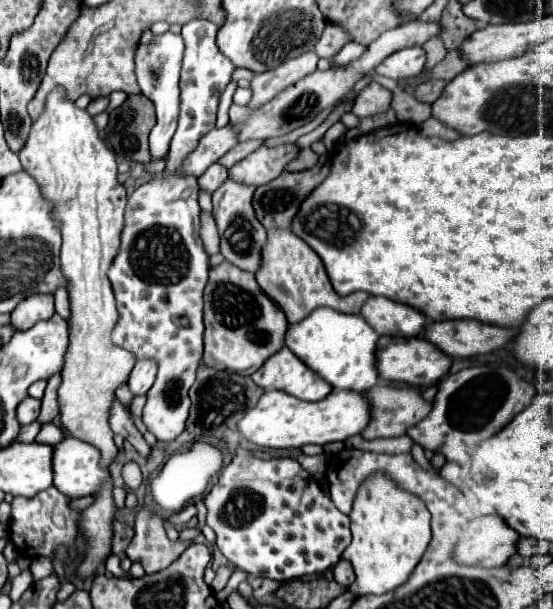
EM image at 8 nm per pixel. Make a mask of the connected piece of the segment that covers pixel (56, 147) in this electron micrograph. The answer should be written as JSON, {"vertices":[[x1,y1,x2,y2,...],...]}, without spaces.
{"vertices":[[56,86,44,104,44,112,34,120,24,146,18,150,22,168,38,178,42,192,56,204,54,216,62,222,62,272,70,280,70,344,62,370,60,418,62,428,102,452,102,462,110,466,118,448,108,424,110,398,114,390,128,380,134,368,134,356,128,350,112,346,110,332,118,320,116,300,106,270,118,252,124,228,126,188,118,182,116,158,98,136,94,118,68,98,62,86]]}

